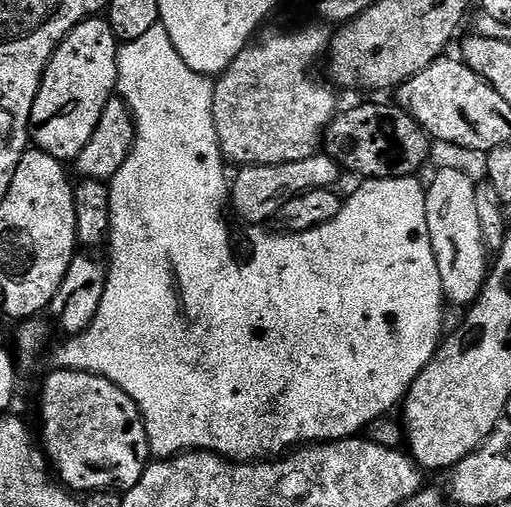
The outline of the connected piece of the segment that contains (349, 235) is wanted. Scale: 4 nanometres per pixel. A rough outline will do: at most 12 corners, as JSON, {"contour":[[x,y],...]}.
{"contour":[[122,44],[97,317],[156,460],[366,432],[444,334],[410,179],[231,252],[214,82]]}

